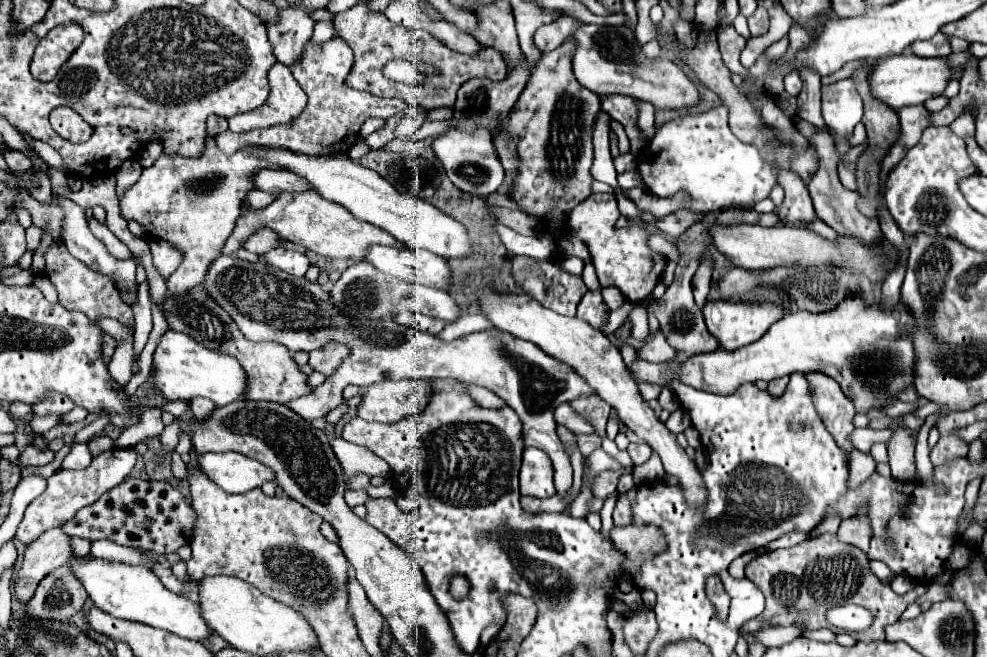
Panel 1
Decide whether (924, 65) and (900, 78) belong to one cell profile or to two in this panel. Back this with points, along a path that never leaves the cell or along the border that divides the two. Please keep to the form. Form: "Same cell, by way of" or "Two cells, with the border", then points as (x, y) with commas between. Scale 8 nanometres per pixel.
Same cell, by way of (920, 78)

